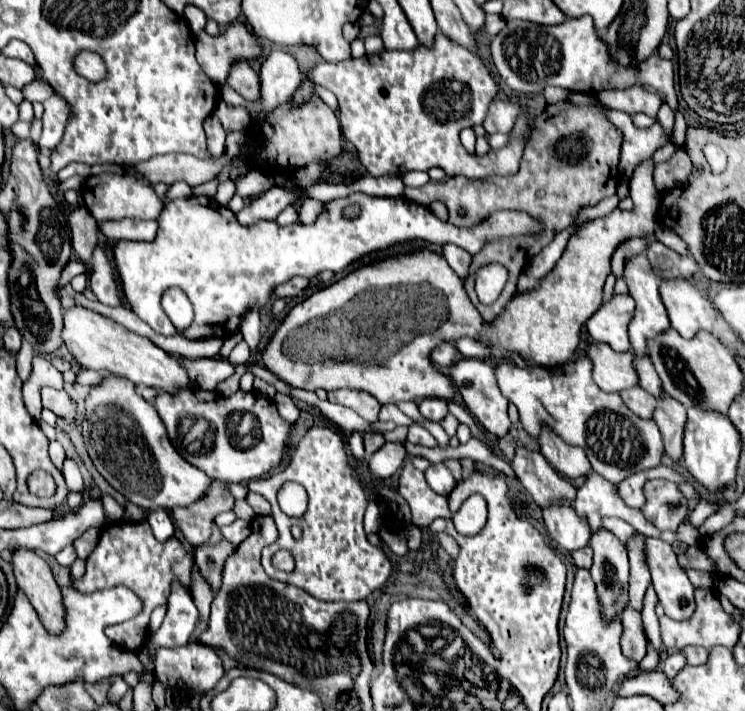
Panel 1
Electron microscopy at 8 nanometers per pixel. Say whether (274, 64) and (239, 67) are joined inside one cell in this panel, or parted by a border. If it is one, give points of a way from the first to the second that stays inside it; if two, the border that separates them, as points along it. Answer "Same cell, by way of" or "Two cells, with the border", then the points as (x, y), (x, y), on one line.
Two cells, with the border (227, 83), (234, 90), (236, 90), (238, 94), (241, 94), (244, 100), (252, 102), (260, 101), (261, 80), (258, 70)

